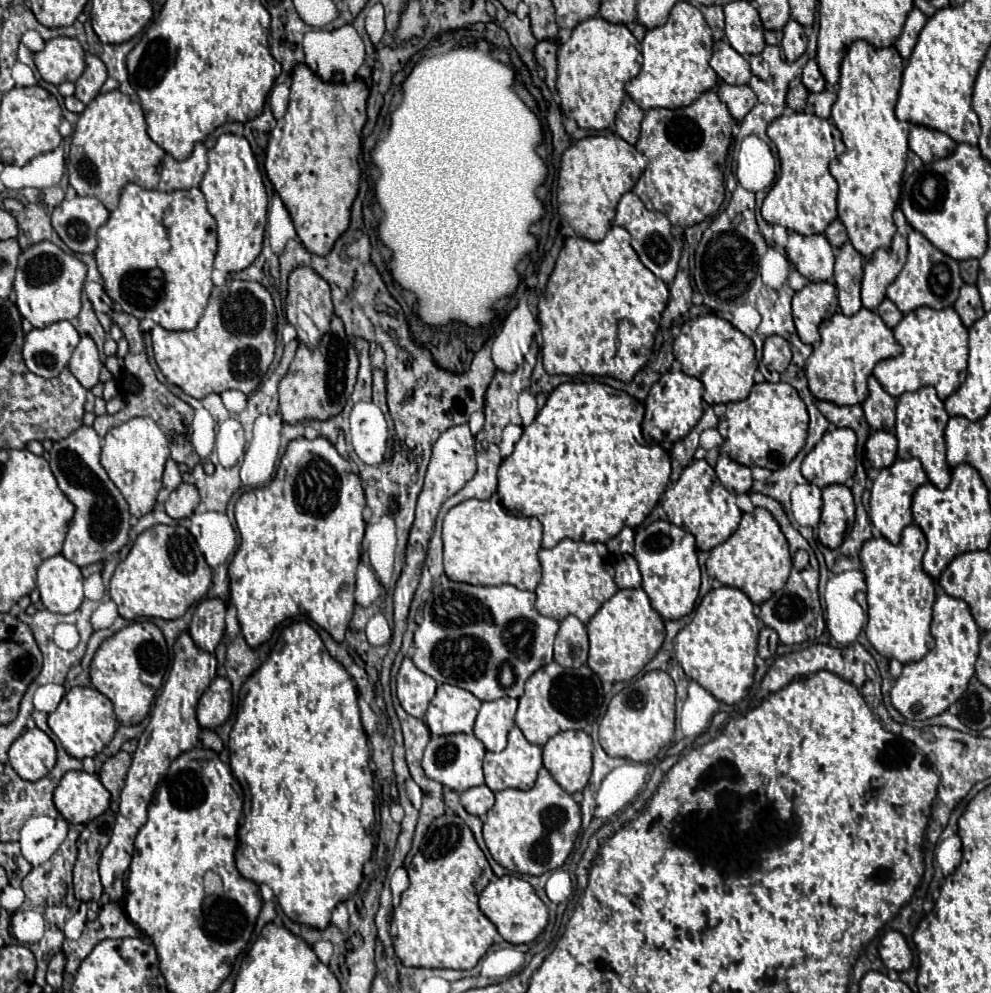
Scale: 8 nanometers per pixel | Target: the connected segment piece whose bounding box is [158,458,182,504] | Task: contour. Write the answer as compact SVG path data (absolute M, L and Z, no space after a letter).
M170 458L168 462L166 462L166 470L164 470L164 480L162 480L162 490L160 490L160 494L158 494L158 504L162 504L168 496L170 496L170 492L178 486L182 482L182 476L180 476L180 470L178 470L178 464Z

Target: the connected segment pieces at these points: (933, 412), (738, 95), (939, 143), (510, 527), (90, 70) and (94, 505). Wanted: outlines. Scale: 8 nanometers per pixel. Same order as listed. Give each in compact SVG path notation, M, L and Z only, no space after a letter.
M922 386L916 392L904 392L896 398L896 426L894 434L898 438L898 458L918 458L924 466L928 480L944 490L950 482L950 466L946 462L946 446L944 446L944 428L948 422L948 412L944 402L938 398L932 386Z
M722 82L718 86L718 98L722 104L726 104L728 112L736 120L742 120L756 104L756 94L752 92L750 86L732 86L732 84Z
M912 126L910 130L910 150L922 158L922 162L934 162L938 158L948 156L956 148L956 142L948 138L948 134L926 128Z
M494 493L490 500L472 498L454 506L444 518L444 570L446 576L454 582L466 584L480 584L480 586L500 586L500 584L514 584L520 590L536 590L542 566L538 560L538 550L542 548L542 524L538 518L526 516L512 516L502 508L499 496Z
M86 54L86 70L76 80L76 98L82 100L84 104L88 104L100 92L106 78L108 78L108 74L106 74L104 62L100 58L96 58L94 54Z
M82 426L68 438L54 442L54 448L50 450L50 468L60 490L76 508L68 526L62 554L82 568L102 562L106 556L118 552L128 542L130 512L124 496L100 464L100 438L94 428Z

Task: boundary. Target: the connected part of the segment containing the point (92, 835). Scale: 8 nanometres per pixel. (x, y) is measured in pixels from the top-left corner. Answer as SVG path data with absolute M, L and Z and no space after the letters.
M108 810L96 820L88 822L78 838L78 860L74 864L74 893L82 902L100 900L102 896L98 862L104 846L110 840L112 826L114 812Z

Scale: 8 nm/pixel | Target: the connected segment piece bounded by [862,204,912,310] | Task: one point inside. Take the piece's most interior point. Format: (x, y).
(880, 269)

